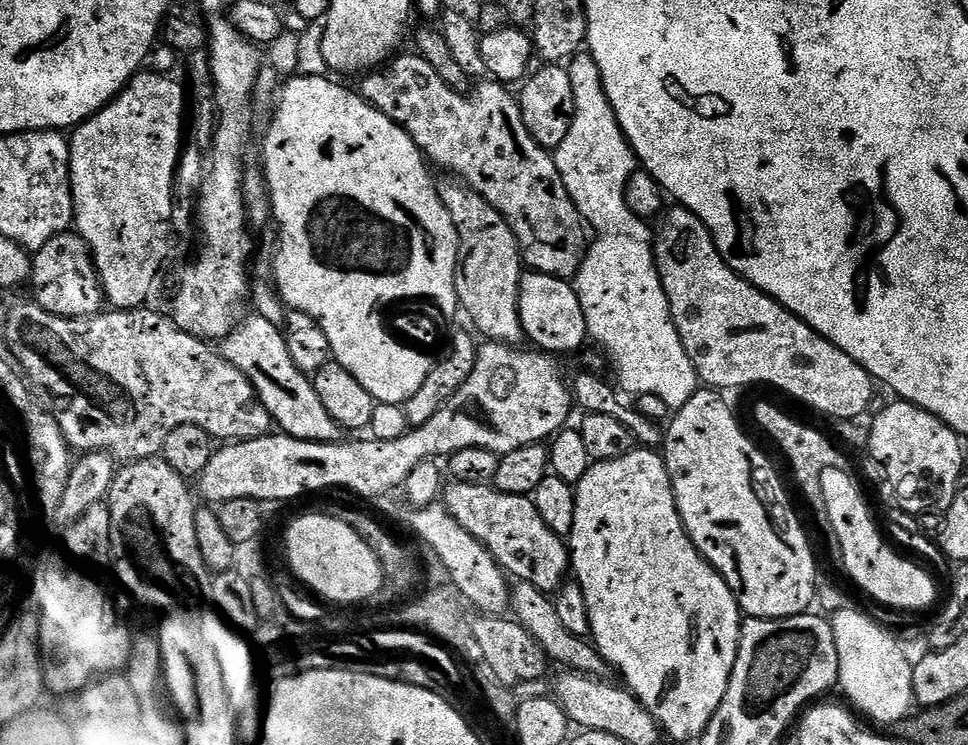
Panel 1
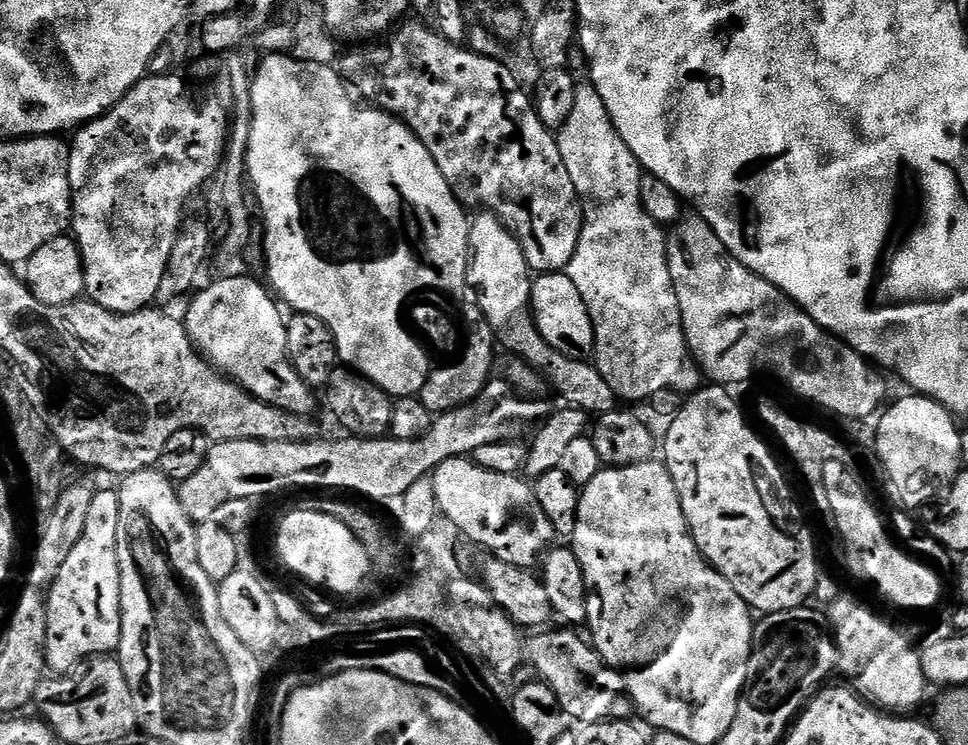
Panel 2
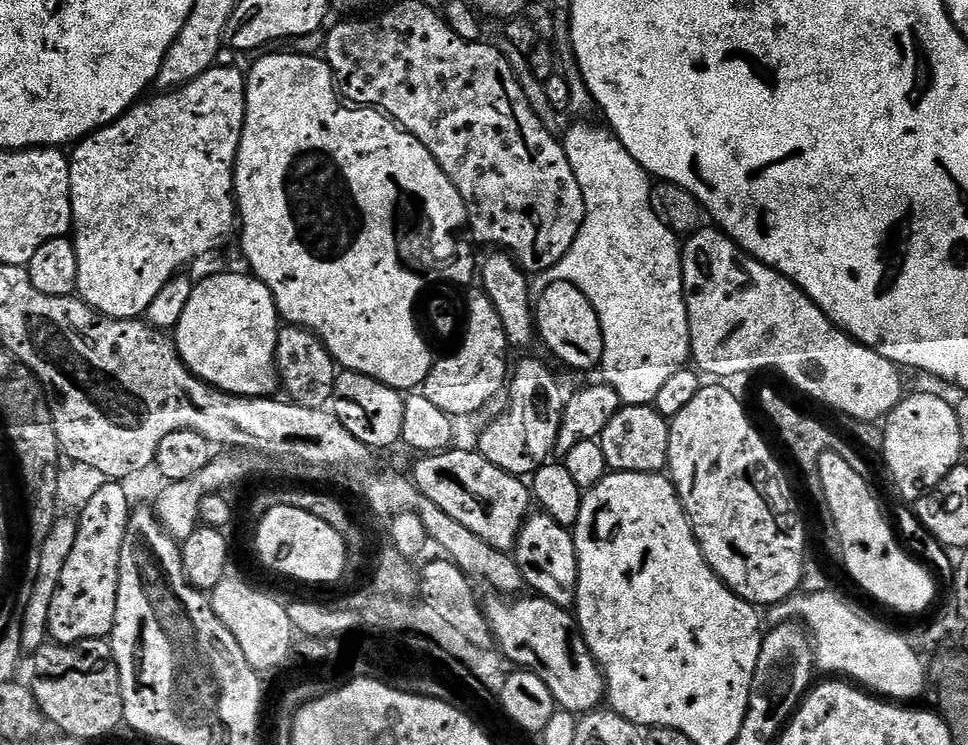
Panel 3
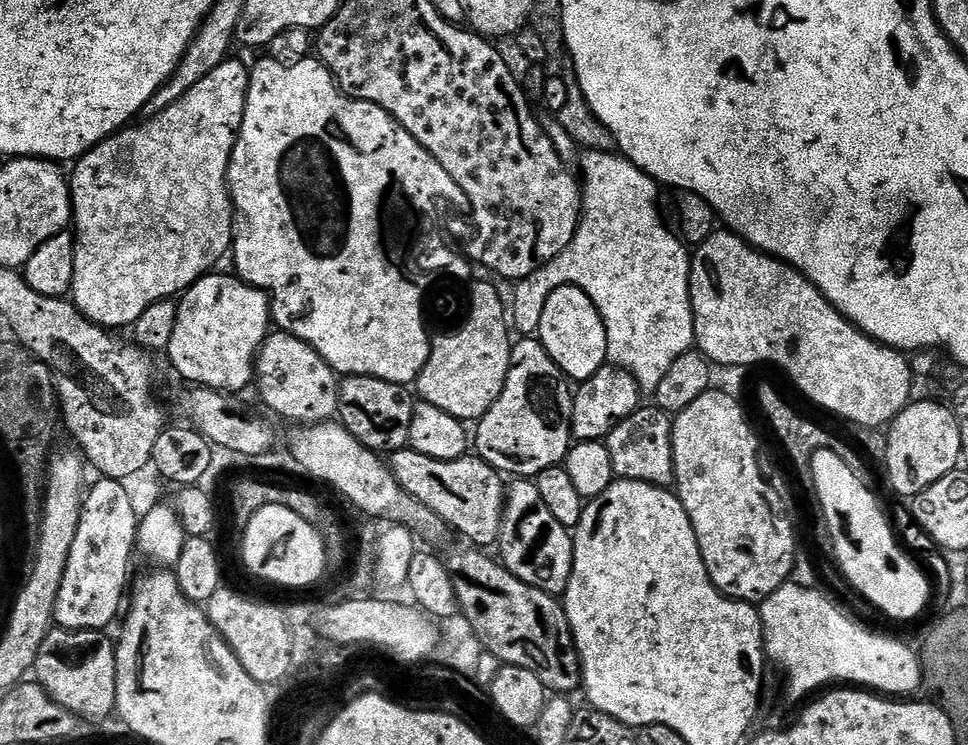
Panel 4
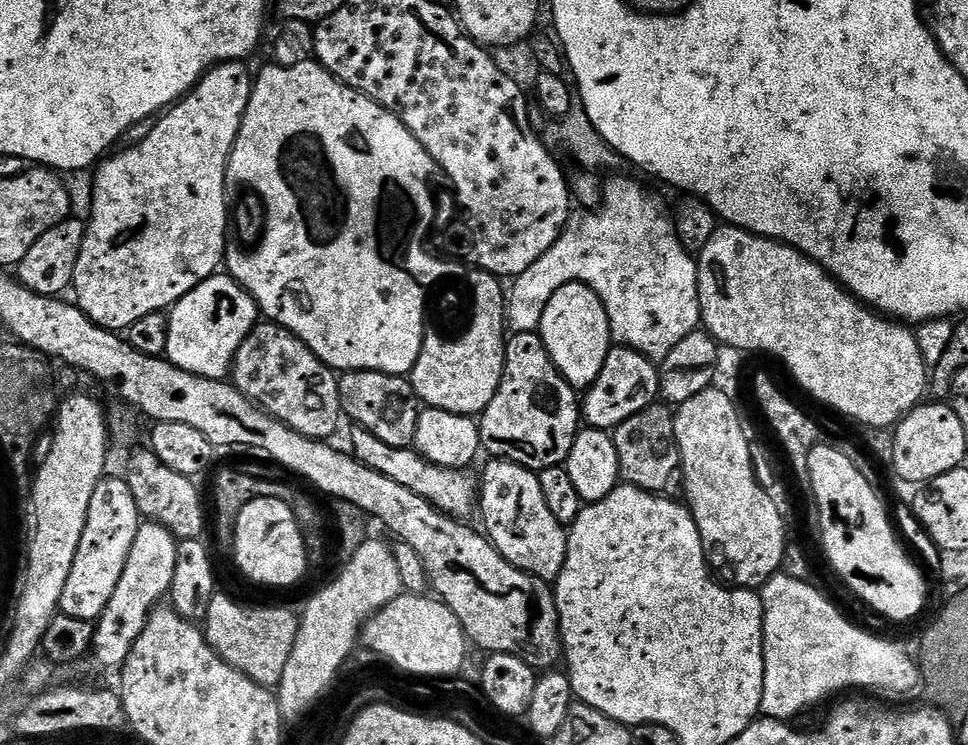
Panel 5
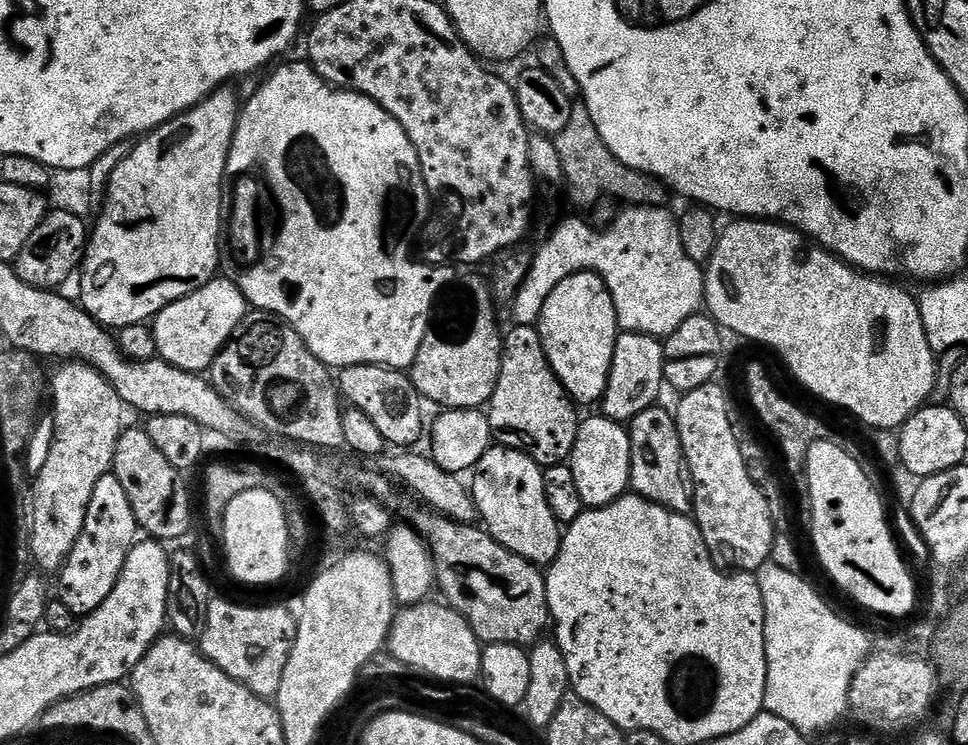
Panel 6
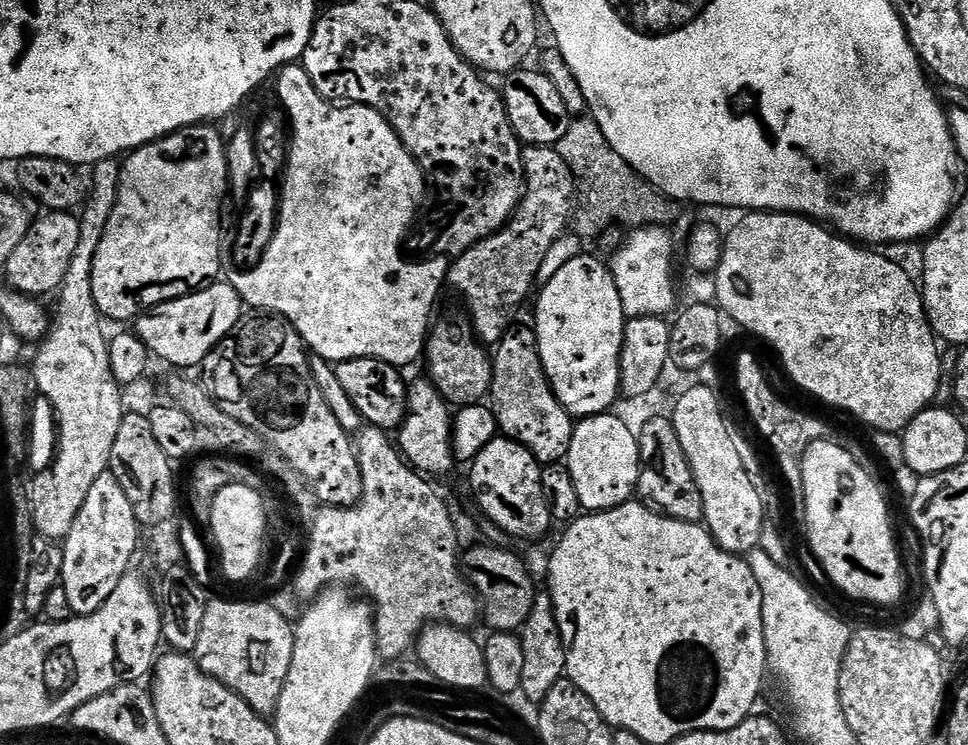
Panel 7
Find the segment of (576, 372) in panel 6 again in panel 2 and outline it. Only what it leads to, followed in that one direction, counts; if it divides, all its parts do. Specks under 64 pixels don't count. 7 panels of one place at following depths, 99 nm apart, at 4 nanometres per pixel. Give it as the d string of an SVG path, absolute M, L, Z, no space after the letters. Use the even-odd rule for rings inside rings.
M563 271L546 272L532 281L532 316L538 330L554 350L575 360L588 360L596 351L595 326L577 286Z

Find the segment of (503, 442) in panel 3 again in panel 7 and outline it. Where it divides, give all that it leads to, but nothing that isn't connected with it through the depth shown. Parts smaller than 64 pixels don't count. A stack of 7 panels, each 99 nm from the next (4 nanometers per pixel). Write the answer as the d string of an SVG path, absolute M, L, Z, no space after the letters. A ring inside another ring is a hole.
M513 327L495 345L490 407L496 414L497 429L507 439L530 450L541 465L559 464L570 450L574 420L558 402L552 383L544 372L535 331L531 327L520 327Z

